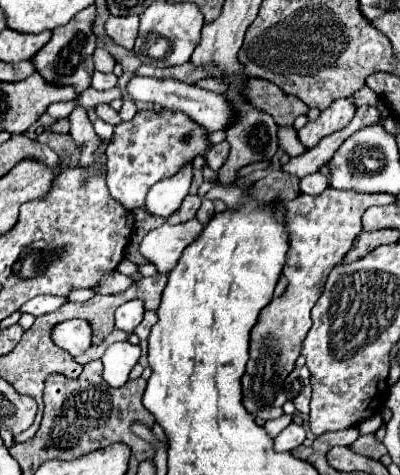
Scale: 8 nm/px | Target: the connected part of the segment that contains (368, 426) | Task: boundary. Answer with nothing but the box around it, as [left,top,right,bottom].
[359,414,383,436]

